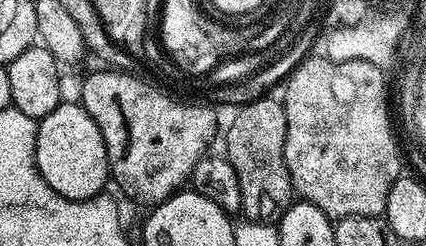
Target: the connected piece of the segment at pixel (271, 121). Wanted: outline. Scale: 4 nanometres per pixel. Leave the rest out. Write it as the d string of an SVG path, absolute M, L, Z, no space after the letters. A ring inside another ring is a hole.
M265 94L259 100L239 105L235 109L228 133L224 136L226 159L238 174L238 186L242 190L240 207L243 215L254 224L276 224L294 202L291 183L281 180L288 175L286 166L286 113L276 107L276 98Z

